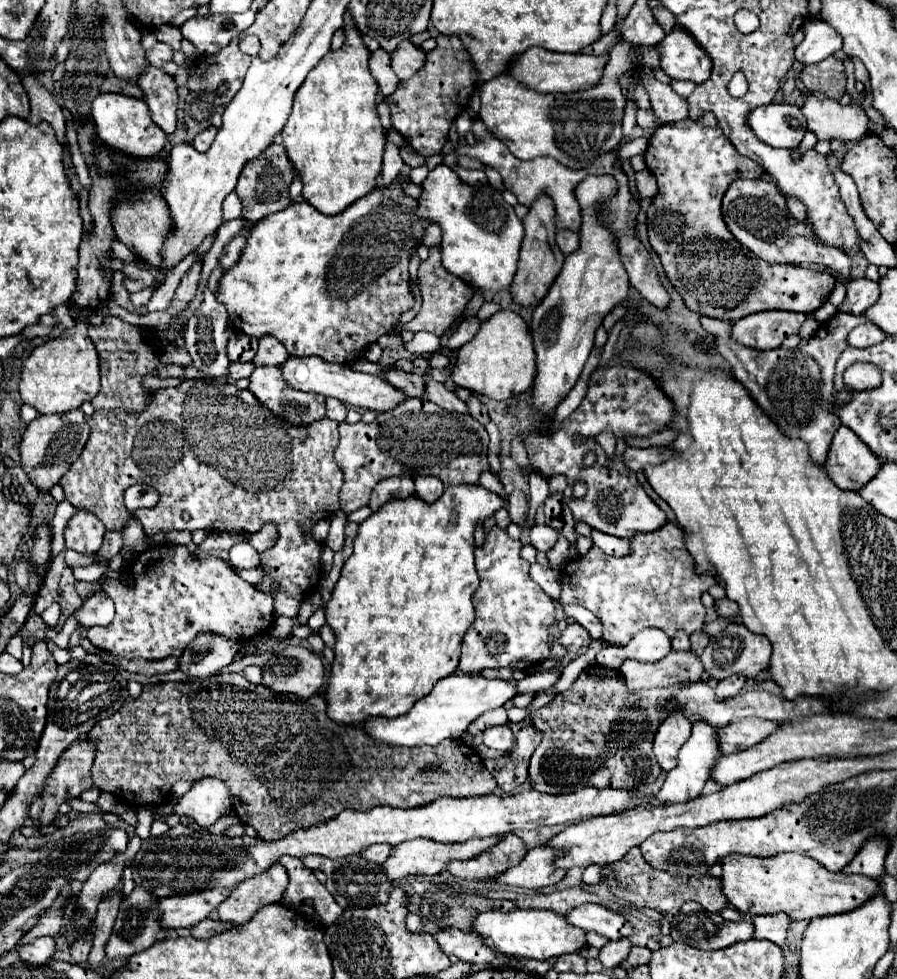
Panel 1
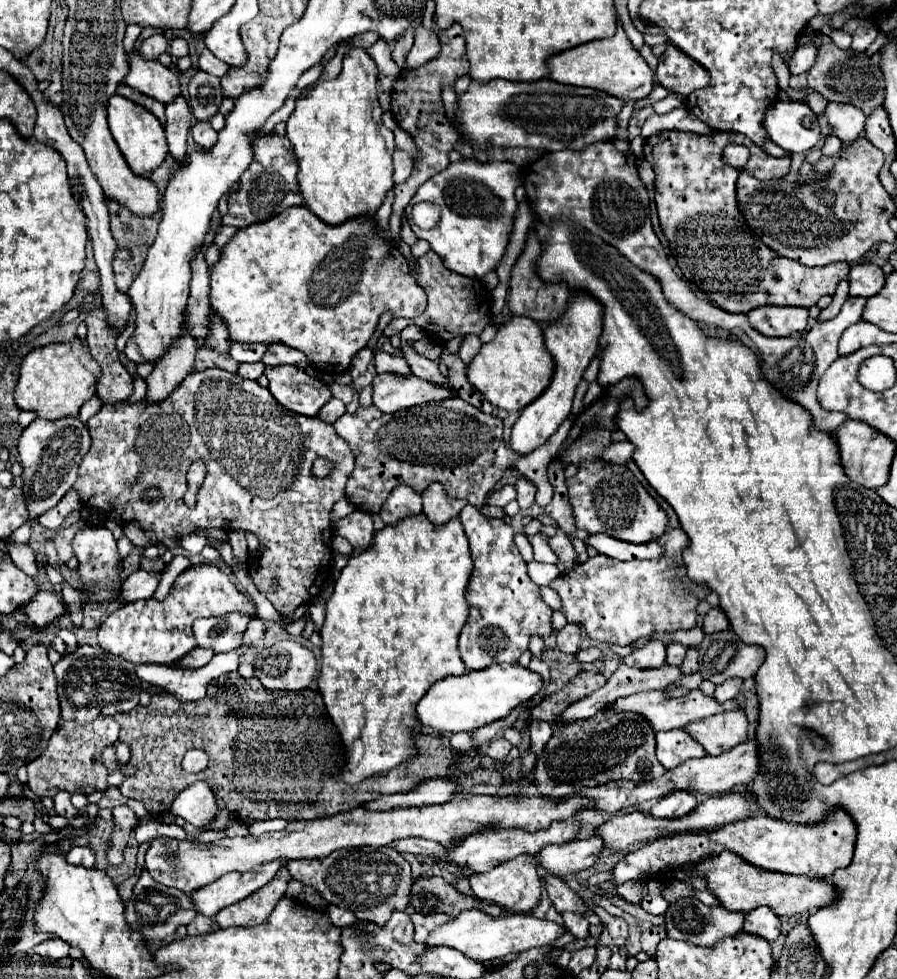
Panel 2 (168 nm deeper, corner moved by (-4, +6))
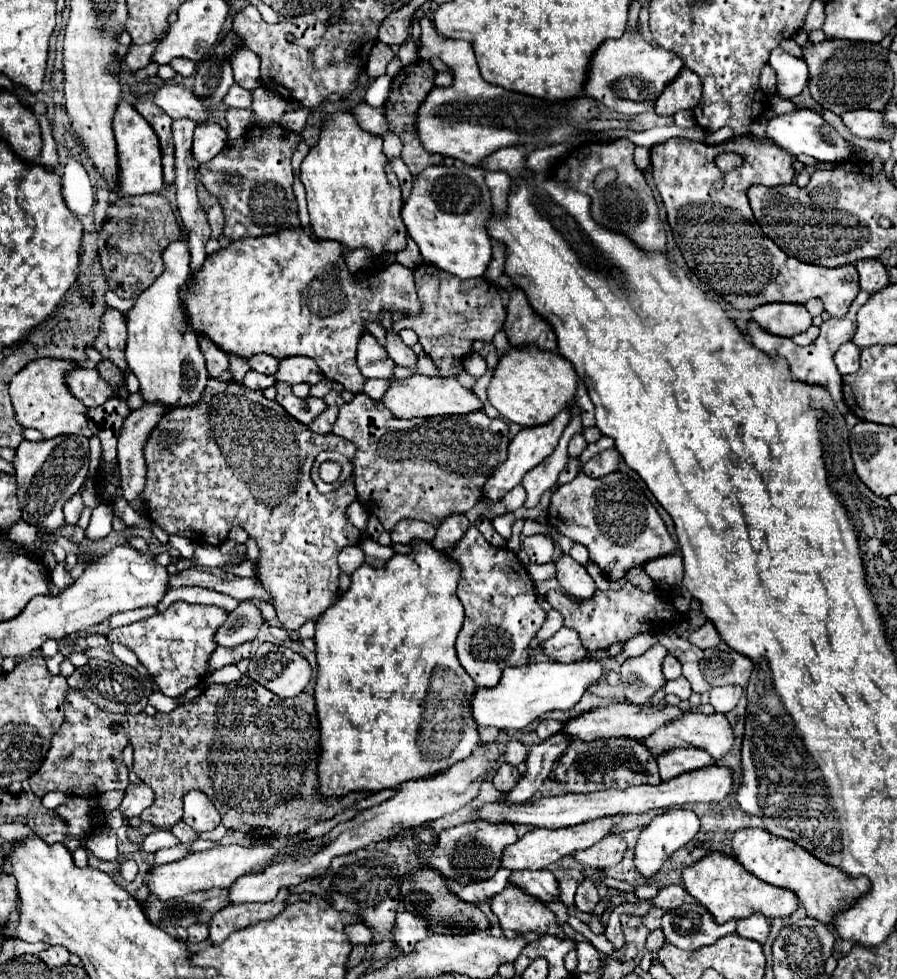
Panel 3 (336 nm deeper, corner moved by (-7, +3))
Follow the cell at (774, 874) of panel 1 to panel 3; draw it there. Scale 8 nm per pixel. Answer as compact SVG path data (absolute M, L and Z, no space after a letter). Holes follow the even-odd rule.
M712 852L704 856L700 862L686 868L682 872L682 878L684 878L684 888L700 904L704 904L706 910L710 910L710 914L714 916L714 920L718 920L718 924L724 924L732 918L740 920L754 912L762 912L766 918L790 916L800 906L800 900L798 896L794 896L794 892L758 880L744 866L740 866L732 856L724 856L722 852Z

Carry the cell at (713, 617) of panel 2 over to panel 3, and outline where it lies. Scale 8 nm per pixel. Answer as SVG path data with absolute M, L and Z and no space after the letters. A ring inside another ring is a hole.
M706 622L706 624L700 626L698 630L694 630L688 640L690 640L694 646L702 648L702 650L706 650L706 648L716 648L718 642L720 642L718 630L716 630L714 624L710 624L710 622Z

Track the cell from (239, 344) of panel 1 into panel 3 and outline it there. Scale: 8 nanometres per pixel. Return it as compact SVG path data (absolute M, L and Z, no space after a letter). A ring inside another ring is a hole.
M258 354L252 356L248 360L250 368L256 372L264 372L264 374L274 374L278 370L278 360L274 360L274 356L266 356L266 354Z

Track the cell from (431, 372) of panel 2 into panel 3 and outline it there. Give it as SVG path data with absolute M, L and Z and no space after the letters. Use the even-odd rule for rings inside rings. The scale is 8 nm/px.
M388 332L386 336L386 352L388 356L398 364L398 366L404 366L404 368L416 368L416 362L418 362L418 356L412 352L410 346L406 346L402 342L402 338L396 334L396 332Z

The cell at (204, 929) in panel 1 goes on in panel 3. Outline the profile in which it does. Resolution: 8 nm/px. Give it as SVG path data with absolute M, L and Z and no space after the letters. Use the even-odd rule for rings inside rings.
M192 924L188 928L188 940L190 942L202 942L208 938L208 926L206 924Z

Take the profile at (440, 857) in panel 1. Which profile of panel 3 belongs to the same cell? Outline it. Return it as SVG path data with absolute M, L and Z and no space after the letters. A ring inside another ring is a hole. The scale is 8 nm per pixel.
M614 816L614 818L602 818L602 820L592 820L592 822L586 822L586 824L578 824L574 828L558 828L558 830L532 828L518 842L510 844L510 848L506 848L506 852L502 852L502 866L500 868L542 870L548 864L556 862L558 858L572 854L574 850L584 850L584 848L590 848L592 844L600 842L610 832L610 828L614 828L620 820L622 820L622 816Z

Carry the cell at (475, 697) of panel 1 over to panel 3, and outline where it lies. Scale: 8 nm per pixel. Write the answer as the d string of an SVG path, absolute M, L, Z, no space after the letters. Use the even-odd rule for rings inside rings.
M596 660L582 662L544 662L526 664L520 668L504 668L502 680L494 688L476 688L470 698L470 710L478 728L494 726L500 730L524 730L532 720L548 710L570 710L590 684L604 676L602 664Z

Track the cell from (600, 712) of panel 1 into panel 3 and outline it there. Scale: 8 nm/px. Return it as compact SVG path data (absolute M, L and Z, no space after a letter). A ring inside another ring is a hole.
M606 738L592 740L590 744L574 740L558 758L554 774L554 782L566 792L596 792L608 788L628 788L636 784L662 782L658 776L656 756L642 744L642 740L634 738Z

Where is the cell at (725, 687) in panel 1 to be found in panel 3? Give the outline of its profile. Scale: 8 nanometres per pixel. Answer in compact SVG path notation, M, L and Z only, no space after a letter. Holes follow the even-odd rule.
M722 686L722 688L712 688L710 690L710 704L714 706L716 712L730 712L738 700L742 698L744 688L742 686Z

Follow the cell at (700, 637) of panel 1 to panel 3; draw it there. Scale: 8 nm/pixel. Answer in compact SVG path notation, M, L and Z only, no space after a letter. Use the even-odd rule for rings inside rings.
M680 676L680 678L676 678L676 680L666 682L664 692L666 692L666 694L676 694L676 696L680 696L682 700L688 700L688 696L692 694L692 688L690 688L690 682L688 682L684 676Z

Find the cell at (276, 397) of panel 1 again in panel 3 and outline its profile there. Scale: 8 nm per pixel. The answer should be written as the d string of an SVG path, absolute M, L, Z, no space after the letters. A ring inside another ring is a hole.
M276 382L274 386L276 386L276 390L278 390L276 402L278 402L290 416L294 416L296 420L300 420L302 424L310 424L310 422L326 408L326 404L324 404L320 398L308 396L306 400L300 400L298 396L294 396L290 384Z

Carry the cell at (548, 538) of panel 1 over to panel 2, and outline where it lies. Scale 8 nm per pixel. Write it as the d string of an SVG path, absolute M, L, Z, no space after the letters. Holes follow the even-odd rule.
M557 533L555 537L549 539L549 545L551 545L551 549L555 551L555 555L557 555L557 559L559 559L559 561L557 561L559 573L561 573L561 575L569 573L569 571L577 565L577 553L575 553L571 541L567 539L567 535L565 535L565 533Z

